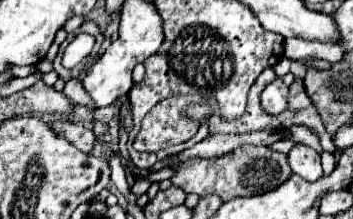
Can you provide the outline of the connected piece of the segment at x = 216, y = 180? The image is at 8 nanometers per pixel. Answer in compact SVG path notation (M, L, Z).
M239 147L217 159L187 159L173 163L175 175L171 183L185 193L195 193L199 197L215 193L221 201L229 201L233 197L253 197L259 193L267 193L281 183L285 183L291 175L291 167L287 163L287 155L277 153L269 147Z

